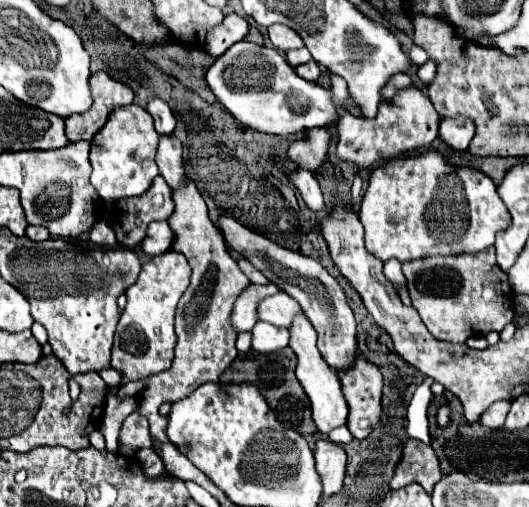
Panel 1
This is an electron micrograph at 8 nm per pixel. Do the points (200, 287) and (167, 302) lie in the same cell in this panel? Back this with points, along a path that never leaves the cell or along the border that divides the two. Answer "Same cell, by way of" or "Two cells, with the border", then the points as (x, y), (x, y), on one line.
Two cells, with the border (142, 378), (170, 369), (174, 359), (174, 348), (177, 342), (174, 318), (177, 305), (190, 285), (192, 269), (183, 253), (170, 249)

